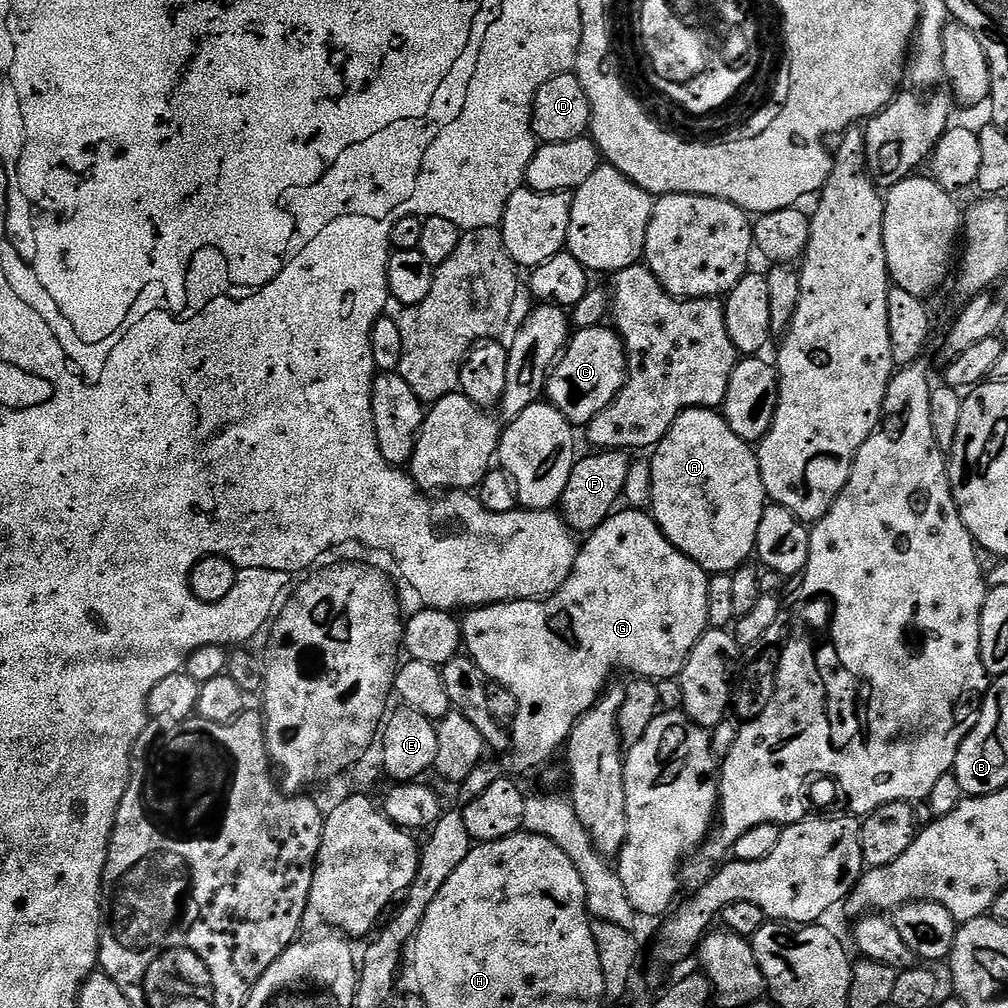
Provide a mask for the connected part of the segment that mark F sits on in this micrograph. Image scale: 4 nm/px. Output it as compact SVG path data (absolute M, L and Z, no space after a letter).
M596 450L591 454L593 456L581 455L577 459L570 470L570 482L566 482L566 490L562 490L558 505L560 515L576 534L593 532L602 526L605 518L617 511L619 504L616 503L625 495L633 461L633 457L624 450Z

